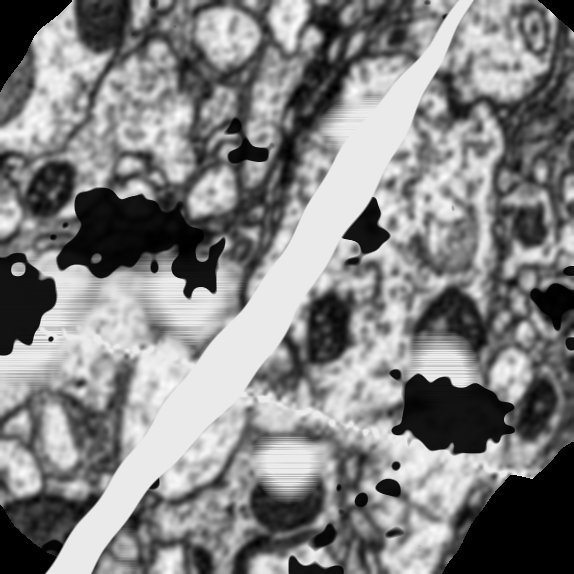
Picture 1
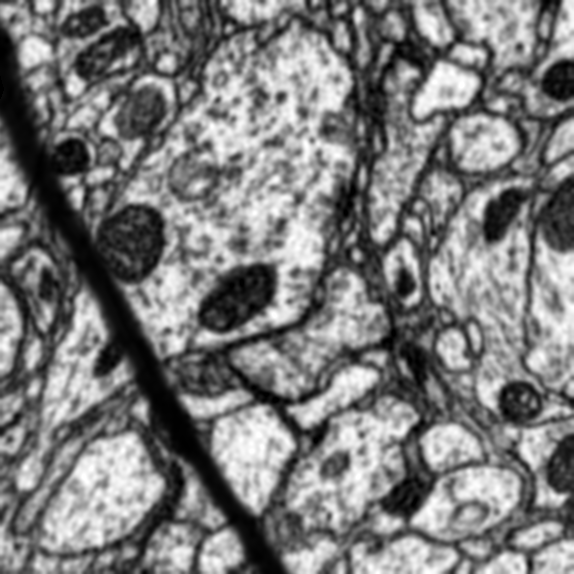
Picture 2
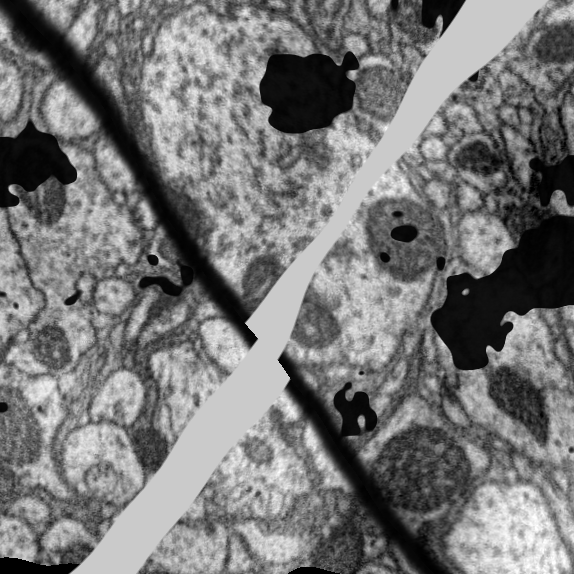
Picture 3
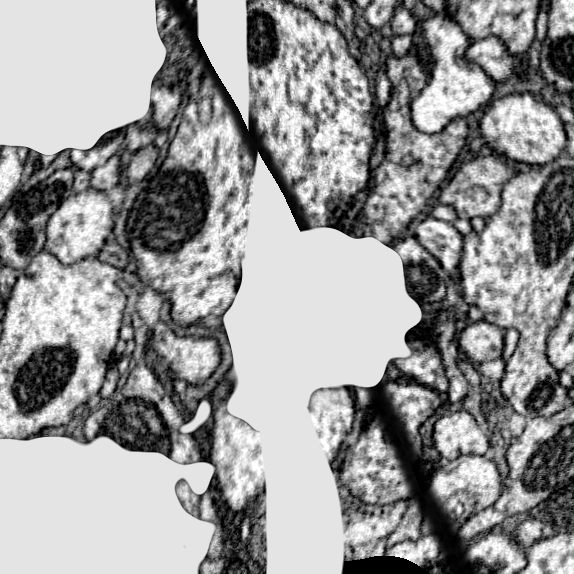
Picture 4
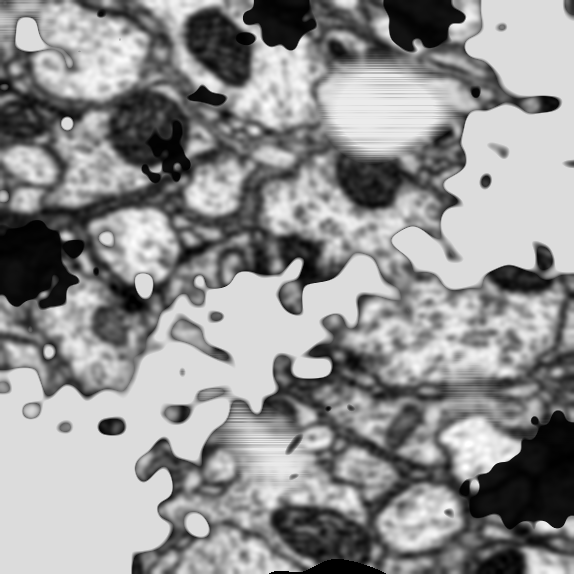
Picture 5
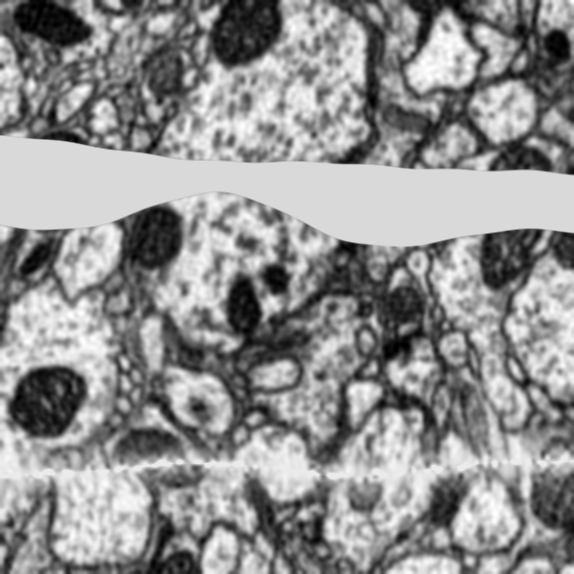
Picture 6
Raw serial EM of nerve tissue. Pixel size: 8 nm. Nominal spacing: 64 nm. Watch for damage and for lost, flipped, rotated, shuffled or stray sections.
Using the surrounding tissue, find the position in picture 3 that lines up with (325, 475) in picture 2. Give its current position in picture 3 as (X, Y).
(263, 458)

